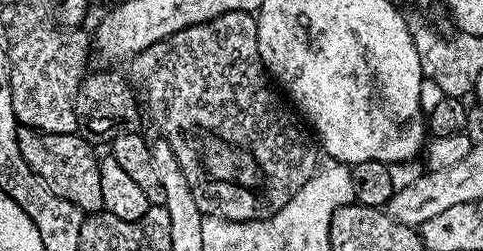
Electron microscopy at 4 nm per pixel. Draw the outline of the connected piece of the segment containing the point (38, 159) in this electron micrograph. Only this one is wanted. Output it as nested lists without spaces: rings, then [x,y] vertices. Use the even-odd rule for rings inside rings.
[[[18,128],[19,151],[23,159],[35,173],[60,199],[79,207],[85,215],[102,212],[103,187],[99,183],[101,163],[98,154],[93,154],[94,146],[76,132],[41,133],[37,129]]]

